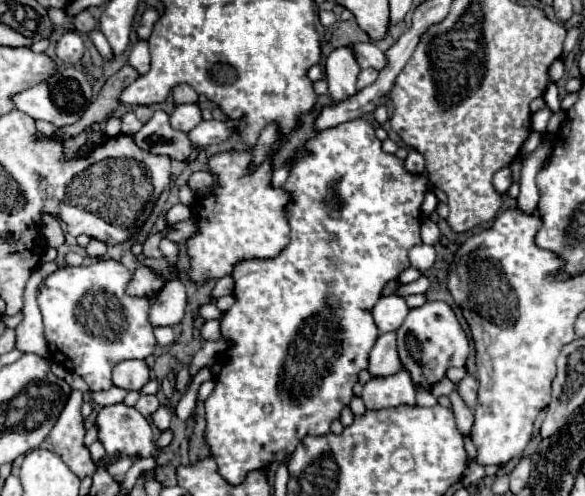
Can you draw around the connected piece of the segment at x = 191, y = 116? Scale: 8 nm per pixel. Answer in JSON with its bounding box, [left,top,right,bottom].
[170,104,202,132]

